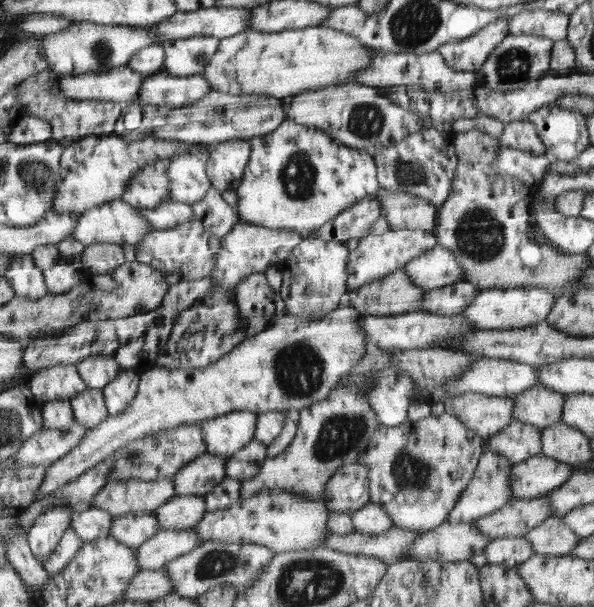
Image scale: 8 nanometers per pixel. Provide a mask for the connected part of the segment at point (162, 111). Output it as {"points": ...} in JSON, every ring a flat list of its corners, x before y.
{"points":[[211,89,209,94,205,94,205,98,181,108,171,108,165,104,162,106,142,105,141,127,135,130,125,128,124,111,117,118,116,129,113,132,127,143,141,141,145,137,155,137,159,141,179,141,179,143,191,143,195,146,197,143,212,145,271,134,287,117,288,113,285,112,282,99,259,94,231,95,229,92]]}

